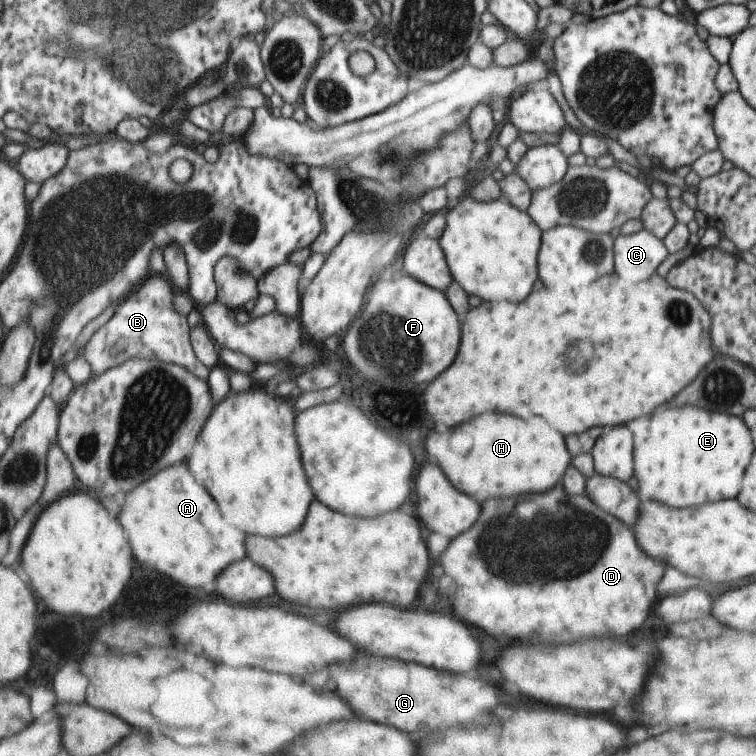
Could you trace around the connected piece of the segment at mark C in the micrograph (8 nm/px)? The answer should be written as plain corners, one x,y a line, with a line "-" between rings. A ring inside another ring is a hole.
647,229
618,235
614,243
617,276
628,284
648,280
655,268
667,258
663,241

